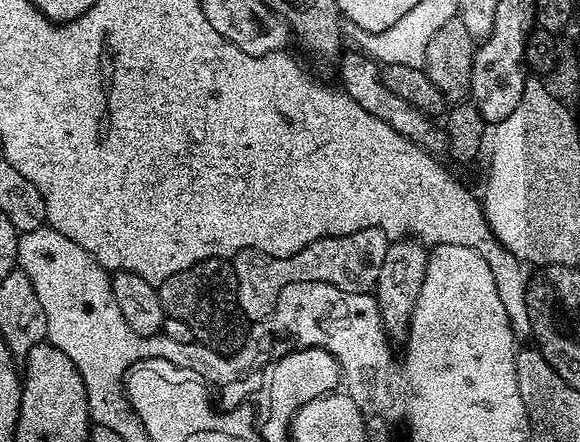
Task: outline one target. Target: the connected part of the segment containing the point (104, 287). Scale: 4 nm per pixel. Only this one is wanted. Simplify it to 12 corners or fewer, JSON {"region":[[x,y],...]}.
{"region":[[43,226],[18,268],[44,306],[46,340],[82,381],[124,385],[104,338],[120,332],[112,276]]}

